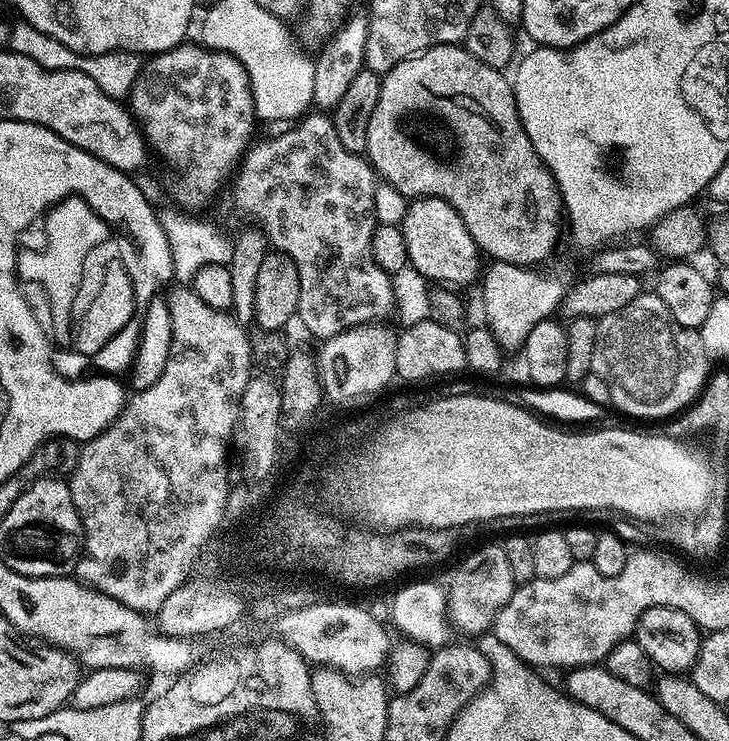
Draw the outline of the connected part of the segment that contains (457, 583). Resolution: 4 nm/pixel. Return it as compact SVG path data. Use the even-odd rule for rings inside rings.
M499 543L484 544L464 560L460 573L452 580L453 588L447 589L448 616L464 632L488 632L500 607L509 600L518 585L506 559L506 550Z

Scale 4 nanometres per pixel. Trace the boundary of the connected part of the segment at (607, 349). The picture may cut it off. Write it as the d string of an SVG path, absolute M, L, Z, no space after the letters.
M645 291L630 306L622 306L614 314L606 314L596 320L598 338L594 338L594 358L592 370L610 386L611 407L621 408L628 416L645 416L648 420L656 420L659 416L675 417L691 405L710 375L710 357L702 346L699 331L686 326L678 326L674 322L674 314L666 310L666 302L658 298L655 291Z

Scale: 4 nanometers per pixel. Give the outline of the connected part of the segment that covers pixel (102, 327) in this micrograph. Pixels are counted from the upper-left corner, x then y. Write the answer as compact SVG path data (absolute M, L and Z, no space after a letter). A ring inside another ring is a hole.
M108 241L93 249L83 266L82 282L75 294L70 321L70 341L73 349L94 358L110 338L114 337L135 315L137 303L133 294L133 282L117 254L115 243Z

